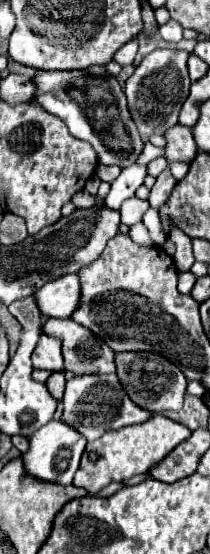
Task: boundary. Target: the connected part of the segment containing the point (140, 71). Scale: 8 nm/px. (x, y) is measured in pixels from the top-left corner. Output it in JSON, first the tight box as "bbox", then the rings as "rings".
{"bbox":[124,49,190,137],"rings":[[[156,49],[148,53],[132,77],[128,77],[124,85],[124,93],[128,97],[130,115],[142,137],[162,135],[166,129],[178,123],[178,113],[190,93],[190,77],[188,77],[188,57],[190,53],[178,49]]]}

